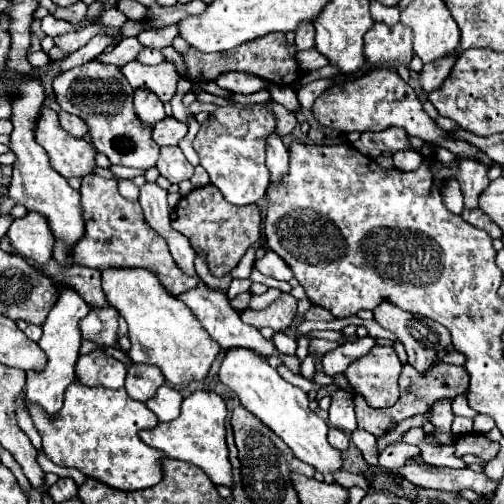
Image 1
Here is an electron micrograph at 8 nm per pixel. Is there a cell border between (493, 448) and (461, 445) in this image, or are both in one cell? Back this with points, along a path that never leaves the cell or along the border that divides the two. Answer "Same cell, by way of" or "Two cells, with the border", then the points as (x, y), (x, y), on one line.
Same cell, by way of (477, 446)

